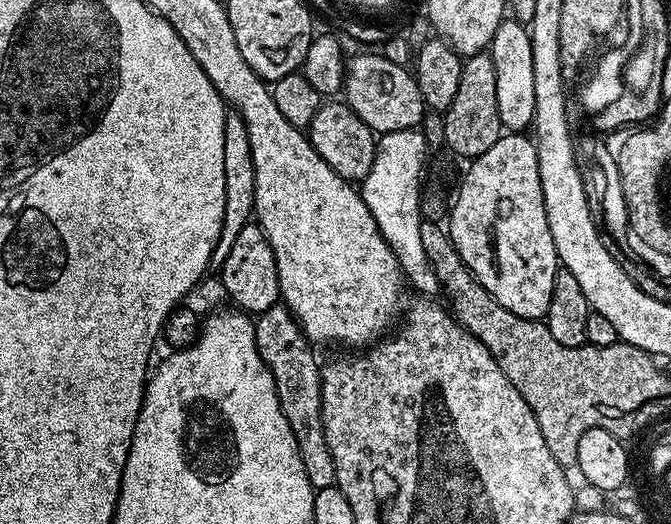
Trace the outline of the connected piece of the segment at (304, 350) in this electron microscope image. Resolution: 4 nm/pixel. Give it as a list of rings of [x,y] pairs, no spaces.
[[[277,302],[270,310],[259,313],[254,323],[258,354],[262,362],[266,362],[274,378],[274,386],[278,390],[278,402],[282,406],[282,414],[286,414],[290,422],[294,442],[298,442],[298,454],[302,458],[306,478],[310,478],[313,489],[331,488],[336,482],[336,471],[330,446],[326,446],[320,385],[322,368],[319,363],[316,365],[316,356],[312,353],[313,345],[300,328],[292,311],[285,308],[283,303]]]

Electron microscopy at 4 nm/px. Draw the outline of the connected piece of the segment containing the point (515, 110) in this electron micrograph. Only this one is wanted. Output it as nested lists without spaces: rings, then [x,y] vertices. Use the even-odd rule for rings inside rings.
[[[506,18],[498,26],[490,45],[494,74],[498,85],[498,118],[501,129],[520,134],[533,127],[534,114],[534,50],[531,31],[515,18]]]

